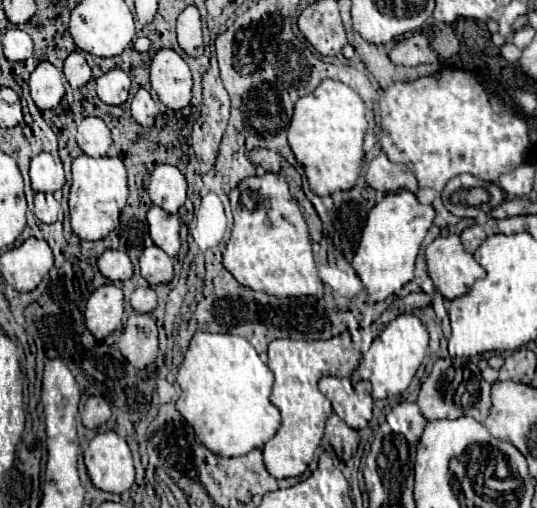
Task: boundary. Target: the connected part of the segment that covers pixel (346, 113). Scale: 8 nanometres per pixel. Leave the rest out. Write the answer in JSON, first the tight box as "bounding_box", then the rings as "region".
{"bounding_box":[289,80,367,196],"region":[[[323,80],[315,92],[295,102],[295,114],[289,124],[289,146],[297,162],[305,168],[309,188],[317,196],[329,196],[335,190],[355,186],[363,162],[363,136],[367,130],[365,102],[347,84]]]}

